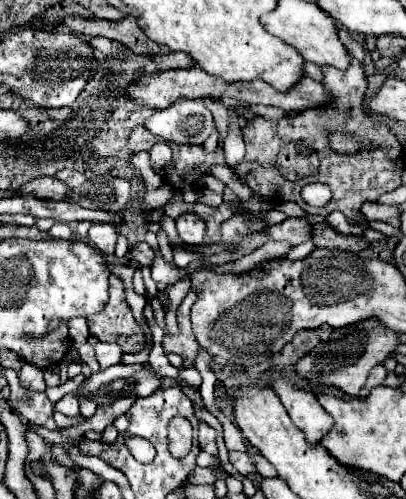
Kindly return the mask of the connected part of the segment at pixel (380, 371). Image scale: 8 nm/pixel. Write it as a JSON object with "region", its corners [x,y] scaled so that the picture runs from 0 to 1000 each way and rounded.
{"region":[[[938,729],[938,733],[924,733],[924,737],[914,741],[899,774],[894,774],[889,786],[884,786],[884,798],[899,798],[899,794],[904,794],[919,778],[929,778],[929,774],[943,774],[948,758],[953,758],[953,737],[948,737],[943,729]]]}

